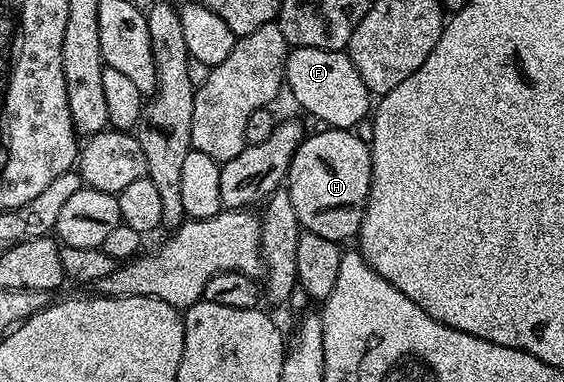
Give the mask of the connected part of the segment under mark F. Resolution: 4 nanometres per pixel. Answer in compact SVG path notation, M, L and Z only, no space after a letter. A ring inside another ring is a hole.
M294 47L286 56L285 88L290 89L294 101L306 113L311 113L323 126L332 129L353 130L362 120L367 120L372 109L372 95L360 79L360 71L352 59L337 49Z

